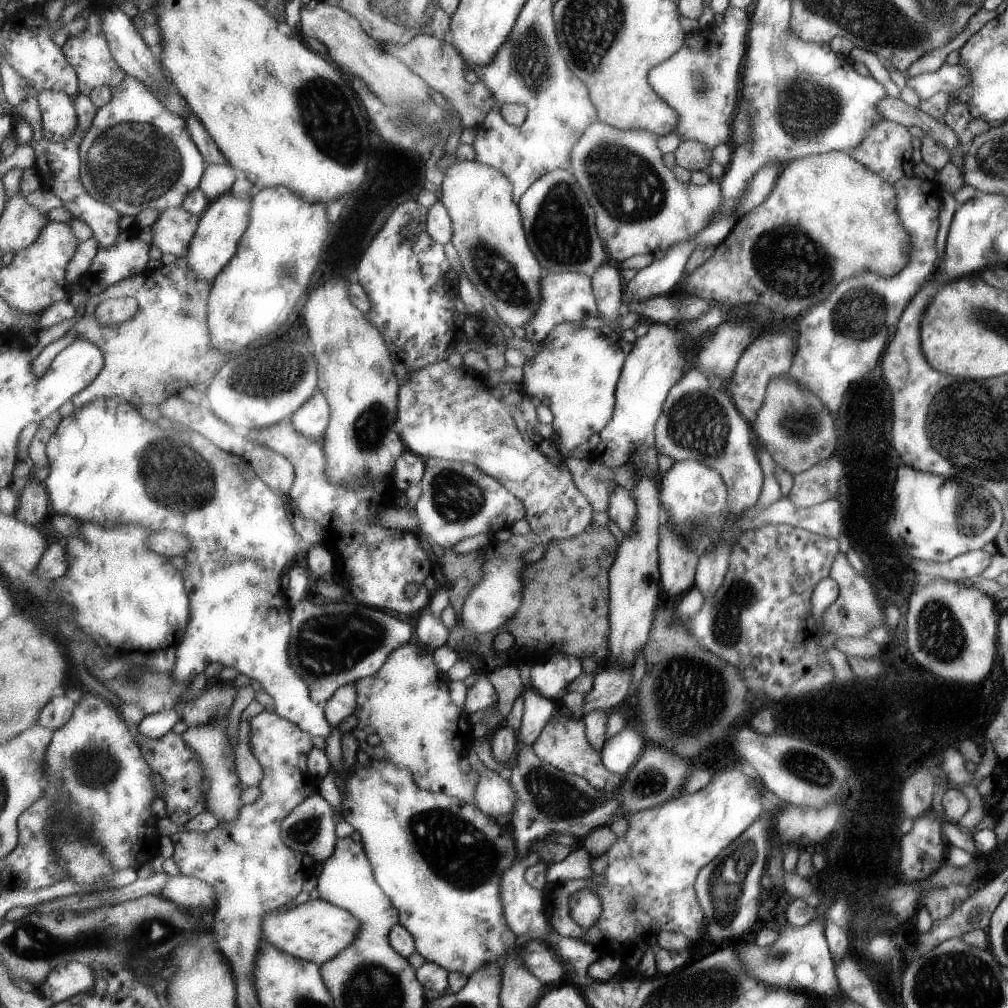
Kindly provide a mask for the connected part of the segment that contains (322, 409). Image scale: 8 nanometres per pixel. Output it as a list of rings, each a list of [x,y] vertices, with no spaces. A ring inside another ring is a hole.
[[[318,389],[298,411],[291,416],[291,422],[305,436],[323,439],[331,420],[330,402],[326,394]]]

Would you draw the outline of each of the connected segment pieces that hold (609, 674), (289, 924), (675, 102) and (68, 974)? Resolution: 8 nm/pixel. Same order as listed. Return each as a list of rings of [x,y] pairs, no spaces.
[[[600,668],[592,691],[585,695],[584,714],[590,715],[598,710],[609,712],[623,703],[623,700],[627,699],[627,692],[633,678],[631,670],[607,671]]]
[[[319,896],[291,910],[287,906],[283,912],[267,913],[262,926],[262,940],[298,959],[321,966],[350,947],[361,927],[361,921],[347,909]]]
[[[730,6],[723,15],[720,26],[711,25],[707,32],[700,34],[705,38],[703,52],[682,48],[671,59],[655,66],[647,76],[649,84],[680,114],[680,123],[675,132],[679,134],[681,142],[699,141],[709,148],[715,148],[719,144],[731,145],[733,141],[732,128],[741,101],[740,78],[750,45],[751,19],[745,9],[739,7]]]
[[[77,961],[66,963],[53,970],[38,991],[58,1005],[75,995],[94,990],[98,980],[95,974],[89,965]]]

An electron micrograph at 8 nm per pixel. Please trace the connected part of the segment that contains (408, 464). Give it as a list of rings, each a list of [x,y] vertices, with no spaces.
[[[410,449],[398,458],[394,470],[391,472],[392,479],[399,491],[405,492],[407,488],[421,483],[426,471],[426,459],[411,452]]]

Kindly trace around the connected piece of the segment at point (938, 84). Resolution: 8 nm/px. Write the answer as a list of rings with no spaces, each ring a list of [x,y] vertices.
[[[943,63],[932,73],[913,75],[906,80],[906,86],[918,96],[919,102],[929,99],[936,92],[953,92],[968,84],[968,70],[959,63],[953,66]]]

